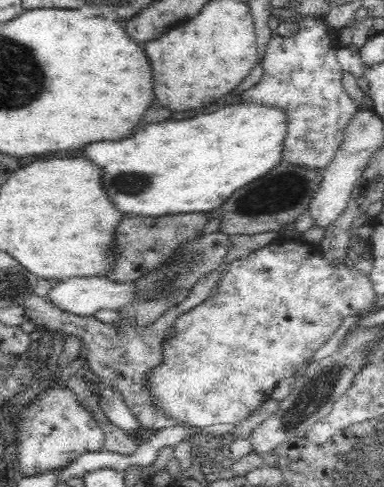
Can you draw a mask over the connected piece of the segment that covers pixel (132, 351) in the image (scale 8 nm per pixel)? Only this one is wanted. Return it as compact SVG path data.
M262 232L254 235L231 235L230 240L231 250L227 252L227 256L223 258L223 264L217 270L213 270L200 278L199 282L193 286L189 296L171 310L167 310L159 320L155 320L151 326L147 328L136 328L136 326L125 326L118 330L113 324L104 324L95 318L95 316L79 317L63 310L59 307L47 303L43 298L33 294L24 304L26 321L31 321L35 327L45 327L49 331L56 331L67 336L77 336L81 340L82 345L87 348L88 368L93 370L100 380L109 380L111 387L116 389L122 395L123 401L129 407L131 414L144 425L145 428L153 430L161 430L169 428L169 426L179 426L179 421L169 417L161 407L156 406L156 399L150 390L149 372L153 368L157 368L163 362L163 340L166 340L169 328L174 326L175 320L189 312L192 308L199 306L205 300L215 295L215 289L218 286L217 282L224 274L226 269L235 261L248 254L256 252L267 246L271 240L279 234L275 232Z

